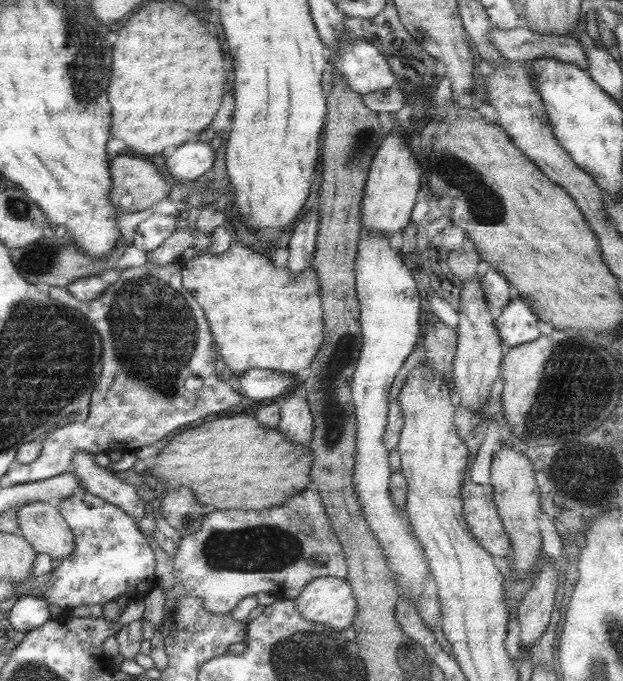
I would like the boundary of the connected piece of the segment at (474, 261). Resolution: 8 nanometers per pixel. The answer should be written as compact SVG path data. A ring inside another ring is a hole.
M466 236L456 251L448 253L447 265L462 283L476 277L483 267L480 255L476 250L476 245Z

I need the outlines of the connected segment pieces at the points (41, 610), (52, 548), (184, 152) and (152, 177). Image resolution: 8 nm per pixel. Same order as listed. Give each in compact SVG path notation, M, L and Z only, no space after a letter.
M33 594L20 597L10 612L10 624L18 632L26 633L28 630L42 626L53 618L48 610L48 604L40 596Z
M32 502L18 508L18 527L34 551L54 559L64 559L74 551L74 540L62 513L45 502Z
M187 142L165 157L166 169L177 180L190 184L212 170L215 158L216 151L210 143Z
M132 155L114 158L112 166L110 166L110 175L113 183L110 203L116 207L116 210L121 212L146 210L156 202L166 201L171 191L166 176L158 170L154 163L147 159L140 160L139 157Z

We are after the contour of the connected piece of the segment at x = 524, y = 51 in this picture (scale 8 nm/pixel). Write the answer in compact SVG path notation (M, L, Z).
M488 22L488 27L490 27L492 41L494 41L493 46L496 46L497 50L510 63L524 64L526 61L548 58L578 66L582 71L589 70L585 48L575 37L564 36L562 34L536 34L527 25L521 23L512 28L512 30L500 30L492 22Z

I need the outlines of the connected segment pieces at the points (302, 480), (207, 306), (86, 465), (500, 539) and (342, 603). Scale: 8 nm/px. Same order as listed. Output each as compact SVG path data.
M250 414L231 415L218 418L214 422L206 422L194 430L174 436L170 442L164 442L155 464L146 471L159 482L160 489L190 486L200 498L200 504L212 506L214 510L266 510L274 506L282 506L294 496L302 492L310 484L312 457L310 448L292 444L276 428L268 429L260 425L260 421Z
M233 237L225 252L213 254L203 250L184 261L181 274L184 288L196 298L210 322L217 354L234 376L240 376L250 368L285 370L292 375L306 373L324 341L323 310L314 267L292 275L287 265L274 266L266 255L255 252Z
M78 450L72 458L72 469L80 479L80 486L106 502L120 508L140 522L146 514L146 503L140 499L137 488L122 482L110 470L96 464L94 454Z
M462 483L463 517L481 547L497 558L508 558L512 546L493 500L493 486Z
M321 577L302 588L296 609L311 623L344 631L357 614L357 603L345 579Z

